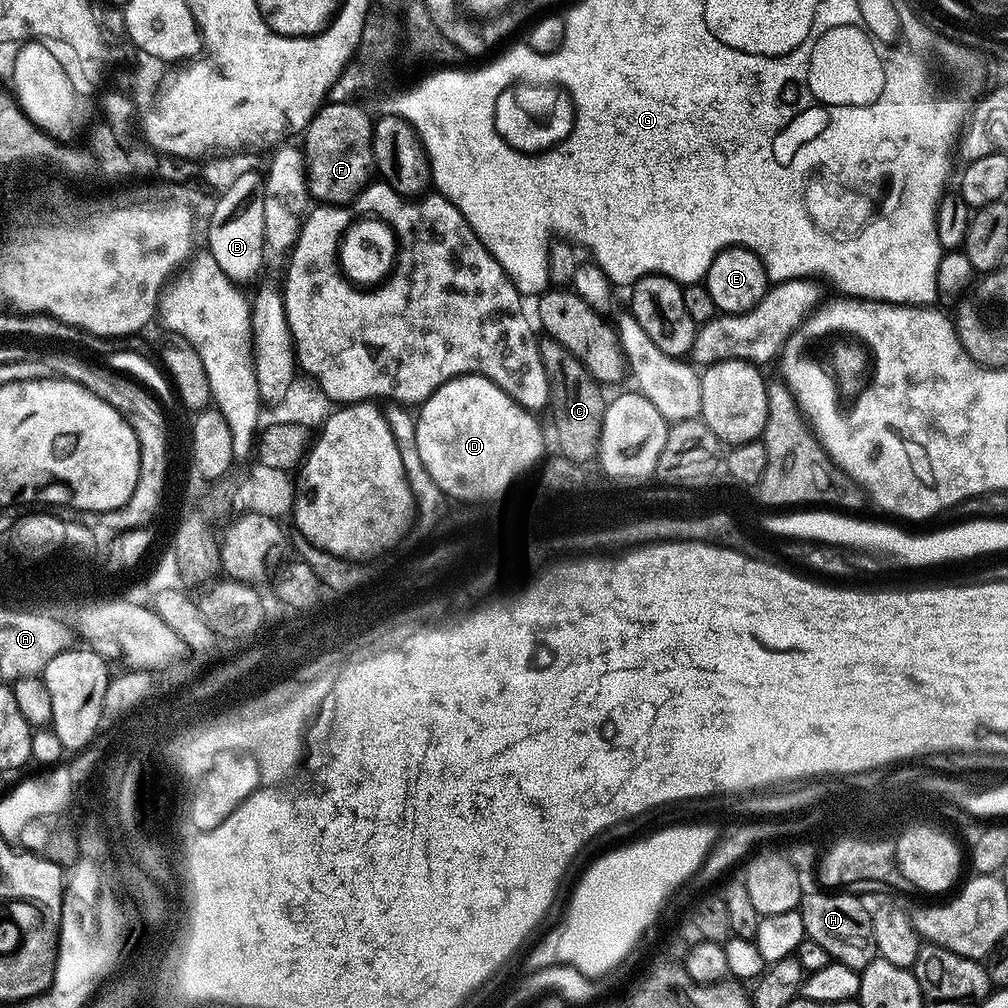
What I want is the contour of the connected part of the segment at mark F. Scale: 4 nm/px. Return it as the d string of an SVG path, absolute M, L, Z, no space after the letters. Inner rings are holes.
M328 102L316 113L302 133L308 195L313 201L348 206L368 187L374 176L373 123L373 117L368 117L356 102Z

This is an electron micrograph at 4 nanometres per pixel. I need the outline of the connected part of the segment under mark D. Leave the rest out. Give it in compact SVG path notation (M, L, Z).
M455 376L450 382L438 386L434 390L434 394L430 394L430 398L419 405L414 417L419 457L422 458L423 465L430 472L430 476L441 493L445 497L453 496L452 500L456 502L468 501L473 497L496 496L509 483L509 480L512 480L512 477L520 480L525 475L524 472L530 471L539 462L540 455L544 452L544 432L540 429L539 422L536 421L537 417L529 412L528 409L523 408L514 398L507 396L497 384L490 382L484 376Z

